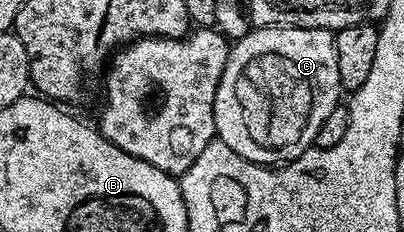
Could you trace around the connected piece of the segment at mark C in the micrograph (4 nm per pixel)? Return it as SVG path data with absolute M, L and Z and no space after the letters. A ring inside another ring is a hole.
M262 26L249 29L246 36L235 39L228 51L228 63L222 72L214 100L216 138L234 148L238 156L260 166L279 167L313 149L318 128L341 101L338 76L338 52L331 30L311 30L293 26Z

